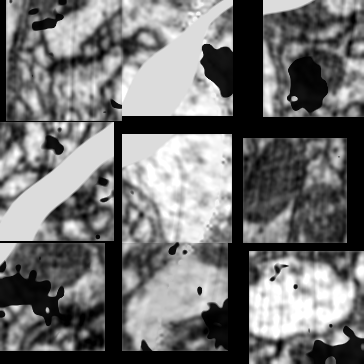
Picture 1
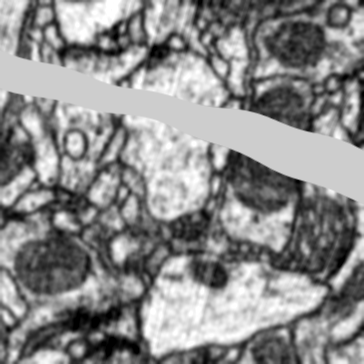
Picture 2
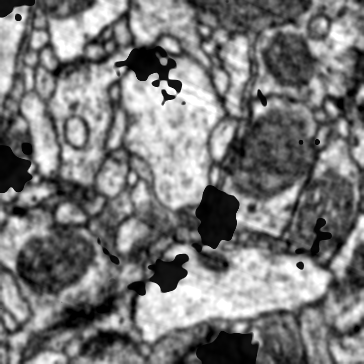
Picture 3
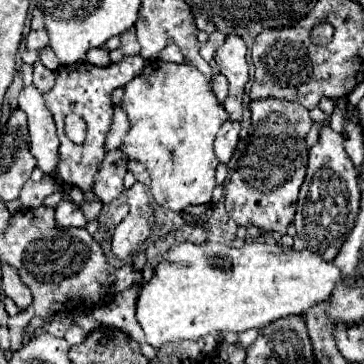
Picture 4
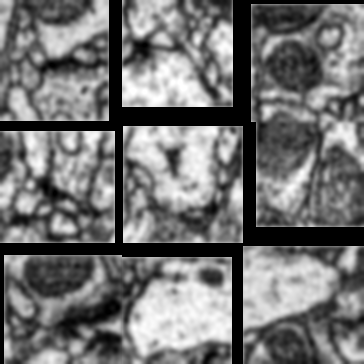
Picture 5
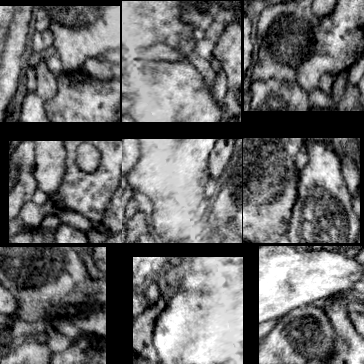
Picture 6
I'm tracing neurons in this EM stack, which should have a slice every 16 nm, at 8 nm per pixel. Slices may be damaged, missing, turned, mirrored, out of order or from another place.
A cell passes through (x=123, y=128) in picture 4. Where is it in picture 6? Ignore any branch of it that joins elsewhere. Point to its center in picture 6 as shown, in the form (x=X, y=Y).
(x=129, y=158)

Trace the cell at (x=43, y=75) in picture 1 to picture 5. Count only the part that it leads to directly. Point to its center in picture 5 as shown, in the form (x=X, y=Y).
(x=31, y=76)

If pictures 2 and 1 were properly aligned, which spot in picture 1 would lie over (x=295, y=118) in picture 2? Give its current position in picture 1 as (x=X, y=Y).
(x=290, y=168)

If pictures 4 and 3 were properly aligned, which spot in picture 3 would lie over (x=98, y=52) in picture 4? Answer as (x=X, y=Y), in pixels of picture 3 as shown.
(x=94, y=45)

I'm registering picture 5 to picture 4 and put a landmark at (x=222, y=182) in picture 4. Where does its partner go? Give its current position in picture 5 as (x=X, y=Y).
(x=223, y=186)

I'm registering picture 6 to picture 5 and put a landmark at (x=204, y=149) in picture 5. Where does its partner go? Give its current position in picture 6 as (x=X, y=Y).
(x=196, y=162)

